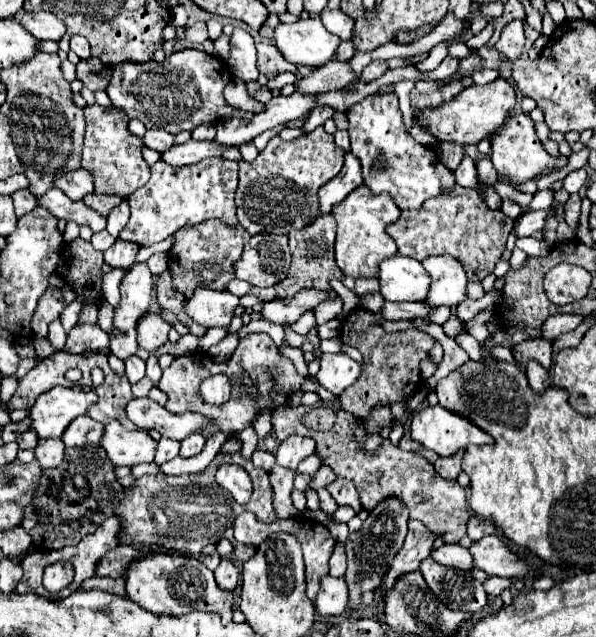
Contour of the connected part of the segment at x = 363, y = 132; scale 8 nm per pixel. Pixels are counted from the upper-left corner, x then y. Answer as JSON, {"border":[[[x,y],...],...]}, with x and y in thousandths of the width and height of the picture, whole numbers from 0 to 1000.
{"border":[[[622,148],[582,173],[589,239],[606,251],[609,283],[629,305],[649,301],[669,330],[696,330],[727,308],[757,301],[767,289],[763,273],[740,257],[733,239],[703,226],[676,195],[663,148]]]}

